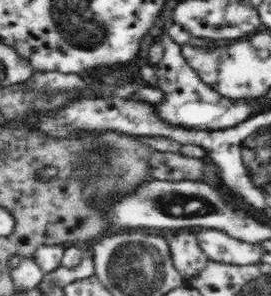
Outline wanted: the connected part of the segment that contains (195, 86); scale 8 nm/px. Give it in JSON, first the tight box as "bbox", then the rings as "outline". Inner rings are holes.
{"bbox":[154,28,255,131],"outline":[[[165,28],[163,33],[160,33],[160,39],[165,52],[161,63],[154,66],[158,82],[155,87],[164,93],[162,100],[155,104],[155,114],[159,116],[159,120],[173,127],[215,131],[215,129],[235,127],[237,123],[245,121],[255,111],[253,107],[247,109],[248,100],[240,100],[241,105],[237,105],[239,101],[227,100],[209,85],[203,84],[201,78],[195,74],[195,70],[187,65],[185,58],[181,55],[181,47],[169,38]]]}

